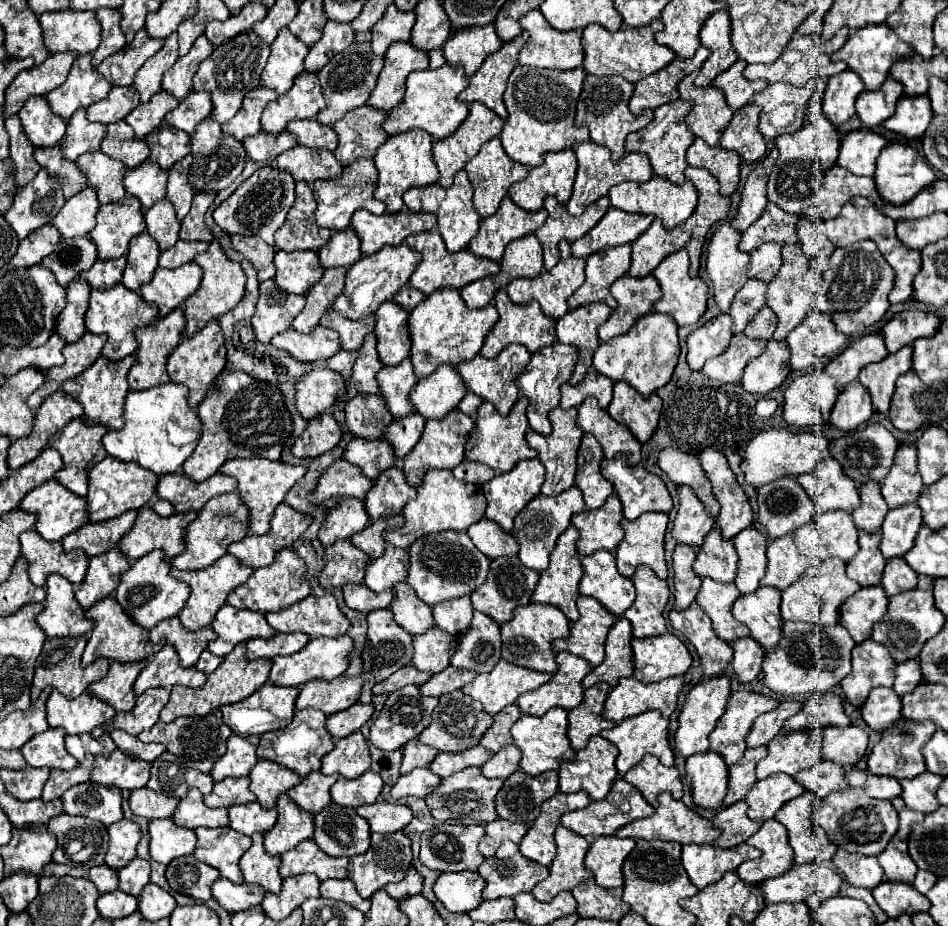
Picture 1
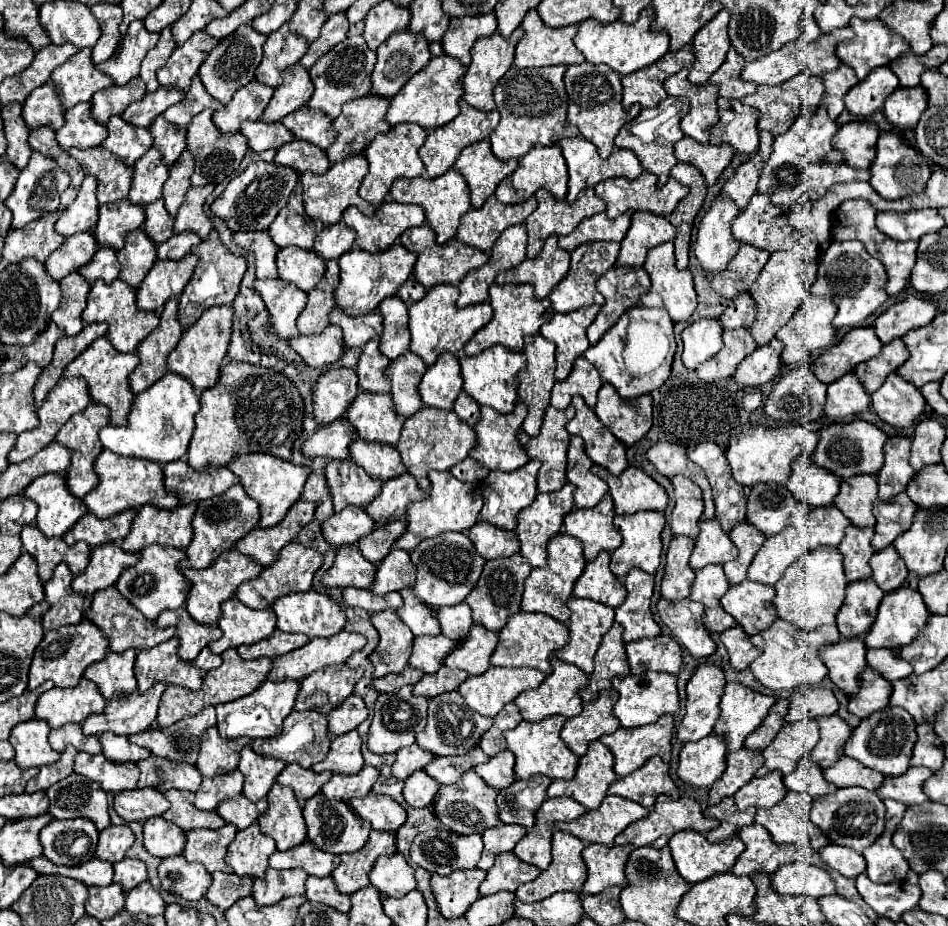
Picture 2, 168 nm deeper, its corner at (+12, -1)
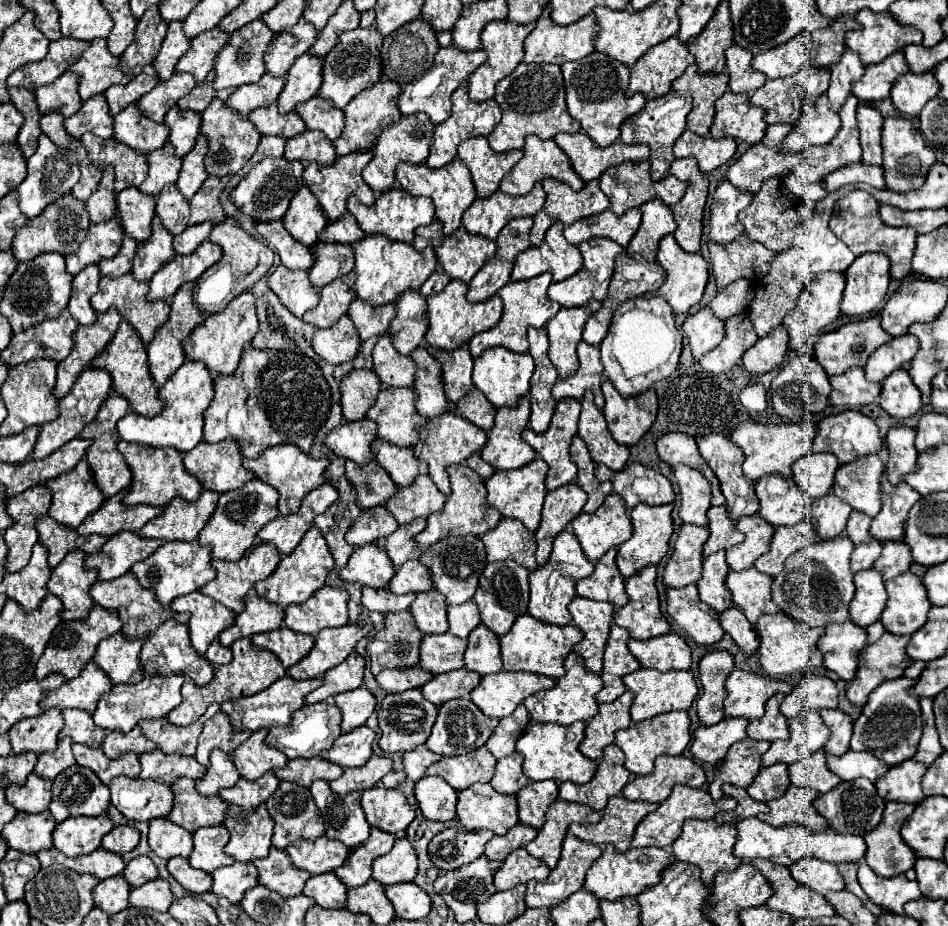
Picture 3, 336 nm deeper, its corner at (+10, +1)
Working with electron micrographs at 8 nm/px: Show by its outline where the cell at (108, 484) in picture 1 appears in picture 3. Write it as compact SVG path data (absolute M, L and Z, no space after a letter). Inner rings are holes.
M120 440L118 450L124 454L130 470L132 470L132 484L128 486L130 492L124 498L126 506L136 504L148 504L148 506L166 506L172 498L184 498L188 502L194 502L202 494L202 486L196 482L192 474L186 472L182 458L182 452L176 452L174 448L140 448L138 444L124 444Z

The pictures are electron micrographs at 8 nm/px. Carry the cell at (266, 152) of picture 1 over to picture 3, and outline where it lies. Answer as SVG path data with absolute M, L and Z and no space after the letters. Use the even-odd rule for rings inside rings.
M278 104L252 110L250 120L256 124L260 134L266 134L266 136L272 134L272 136L282 136L282 138L292 138L306 130L304 120L296 112L282 114L278 112Z

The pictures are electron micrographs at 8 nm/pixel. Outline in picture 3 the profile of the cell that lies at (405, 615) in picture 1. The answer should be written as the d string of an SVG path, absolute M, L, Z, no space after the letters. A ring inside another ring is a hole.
M420 592L410 606L410 612L416 620L416 626L422 634L444 634L448 632L448 618L446 618L446 600L440 592Z

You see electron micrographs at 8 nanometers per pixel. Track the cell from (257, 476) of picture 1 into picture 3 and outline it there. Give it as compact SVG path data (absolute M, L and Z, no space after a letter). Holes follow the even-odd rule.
M272 446L266 452L262 452L258 458L252 460L244 460L244 466L248 470L252 470L260 480L272 484L278 492L280 492L280 502L278 502L278 510L282 516L298 512L304 496L318 488L320 484L324 484L324 472L328 468L328 458L312 458L304 452L300 452L300 448L296 446Z

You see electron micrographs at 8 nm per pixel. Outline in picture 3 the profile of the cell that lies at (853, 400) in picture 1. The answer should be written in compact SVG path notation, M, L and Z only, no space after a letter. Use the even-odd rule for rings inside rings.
M850 368L848 372L832 376L830 384L832 384L830 402L834 406L846 408L860 408L876 402L882 388L880 382L866 380L862 368Z

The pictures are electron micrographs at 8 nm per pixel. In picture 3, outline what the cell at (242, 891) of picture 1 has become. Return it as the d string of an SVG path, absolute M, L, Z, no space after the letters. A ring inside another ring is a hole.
M240 862L218 868L216 872L212 872L212 878L214 878L212 892L216 896L228 898L232 904L240 902L244 892L258 884L256 866L254 864L240 864Z

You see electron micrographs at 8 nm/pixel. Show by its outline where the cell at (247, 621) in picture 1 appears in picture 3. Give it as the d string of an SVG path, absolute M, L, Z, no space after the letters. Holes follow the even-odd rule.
M250 590L246 594L244 602L246 602L246 610L242 614L238 614L236 622L220 634L218 640L222 642L222 646L232 646L240 638L278 630L282 626L284 608L280 608L278 604L272 604L272 602L260 598L254 590Z

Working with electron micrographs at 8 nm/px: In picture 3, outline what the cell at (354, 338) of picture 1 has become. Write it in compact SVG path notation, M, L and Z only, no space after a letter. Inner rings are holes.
M356 298L350 304L348 316L354 322L360 338L368 340L372 336L380 336L388 332L390 322L396 316L396 306L388 304L384 308L372 308L372 304L364 304L364 300Z

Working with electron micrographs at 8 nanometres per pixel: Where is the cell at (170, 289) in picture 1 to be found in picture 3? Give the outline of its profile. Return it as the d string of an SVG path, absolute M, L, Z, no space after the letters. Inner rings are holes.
M204 240L192 254L188 256L174 256L168 264L164 264L154 278L150 280L150 294L148 300L166 300L172 302L176 290L190 280L202 276L212 264L220 260L220 246Z

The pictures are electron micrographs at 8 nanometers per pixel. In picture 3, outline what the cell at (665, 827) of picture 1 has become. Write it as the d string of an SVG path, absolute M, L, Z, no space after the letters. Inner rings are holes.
M674 784L670 796L660 804L658 810L650 812L636 828L634 840L632 840L632 848L636 846L670 846L682 830L682 822L688 818L700 818L700 820L710 820L714 818L720 810L734 810L736 808L736 800L730 796L722 796L720 800L714 800L706 790L694 790L690 786L682 786L682 784Z

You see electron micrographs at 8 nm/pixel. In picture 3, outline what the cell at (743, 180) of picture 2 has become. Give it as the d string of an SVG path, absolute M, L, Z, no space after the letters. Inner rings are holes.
M790 124L769 125L764 138L758 142L758 144L750 146L750 148L730 166L730 170L728 170L728 180L730 180L736 188L740 188L740 190L758 192L760 186L762 186L762 182L768 180L770 176L784 176L784 174L792 172L792 170L804 160L804 152L800 152L800 154L798 154L798 152L786 154L786 152L780 150L780 144L790 130L792 130Z

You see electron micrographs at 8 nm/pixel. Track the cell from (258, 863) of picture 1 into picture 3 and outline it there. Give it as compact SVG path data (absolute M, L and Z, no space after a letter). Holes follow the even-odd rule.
M228 804L222 824L230 832L230 842L224 848L226 854L240 862L252 862L256 858L268 856L274 820L268 814L266 804L252 812L244 812L242 808L236 808L236 804Z

